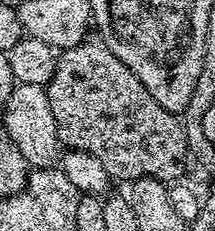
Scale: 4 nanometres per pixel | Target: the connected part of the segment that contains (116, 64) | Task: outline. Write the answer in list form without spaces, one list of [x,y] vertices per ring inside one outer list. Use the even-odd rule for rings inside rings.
[[[88,39],[77,43],[77,47],[69,47],[62,50],[58,54],[58,59],[57,71],[53,71],[53,79],[45,88],[49,99],[49,111],[53,111],[53,123],[57,123],[60,146],[67,149],[80,149],[89,155],[93,155],[93,159],[97,159],[101,163],[101,167],[105,167],[108,178],[115,180],[116,177],[117,180],[124,181],[124,183],[130,183],[142,177],[152,177],[164,183],[175,183],[182,178],[179,176],[187,169],[187,157],[189,161],[187,130],[182,120],[176,114],[170,113],[165,107],[161,107],[161,103],[157,103],[157,99],[153,99],[153,95],[149,95],[145,83],[141,83],[141,79],[137,79],[137,75],[133,75],[133,71],[129,66],[121,59],[117,59],[117,55],[113,55],[113,51],[109,51],[109,47],[102,39]]]

